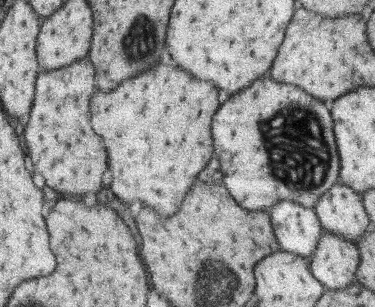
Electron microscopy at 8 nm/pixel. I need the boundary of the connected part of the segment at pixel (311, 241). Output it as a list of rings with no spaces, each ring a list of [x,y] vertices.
[[[281,199],[269,213],[279,247],[288,253],[311,259],[323,233],[315,210]]]

